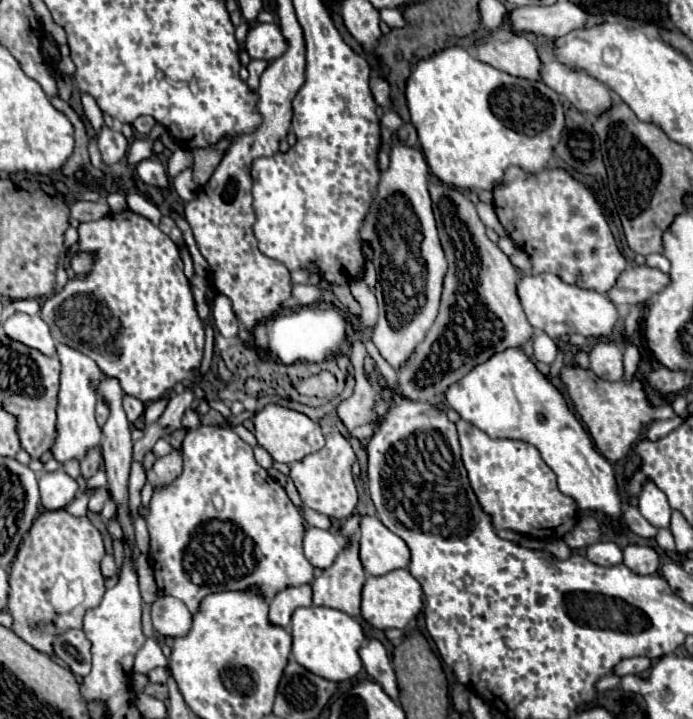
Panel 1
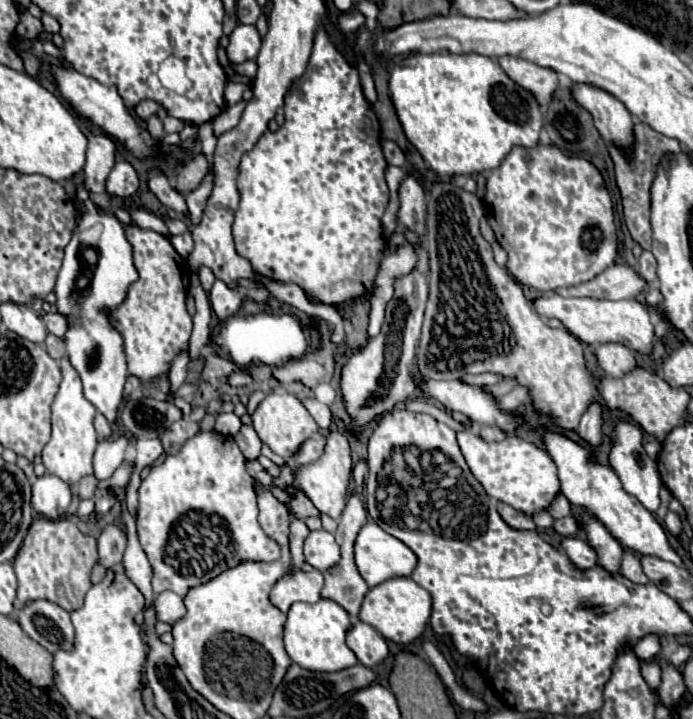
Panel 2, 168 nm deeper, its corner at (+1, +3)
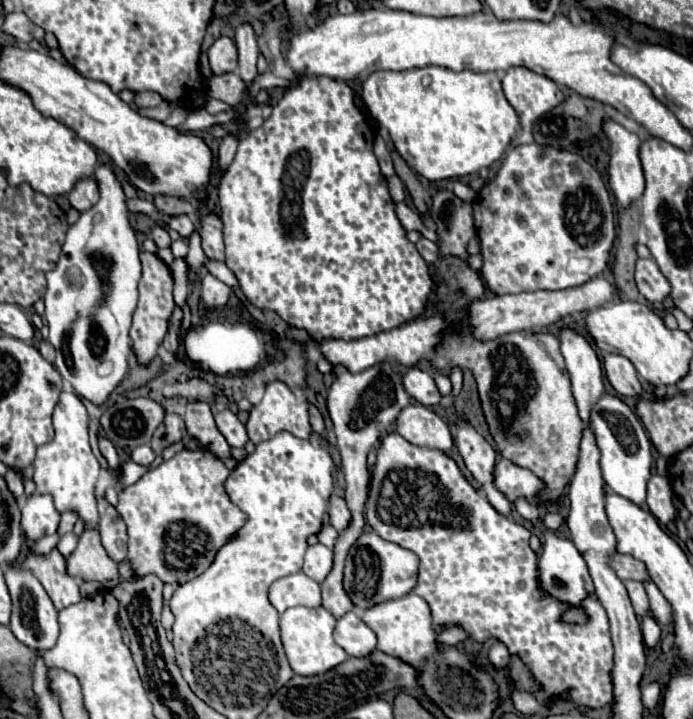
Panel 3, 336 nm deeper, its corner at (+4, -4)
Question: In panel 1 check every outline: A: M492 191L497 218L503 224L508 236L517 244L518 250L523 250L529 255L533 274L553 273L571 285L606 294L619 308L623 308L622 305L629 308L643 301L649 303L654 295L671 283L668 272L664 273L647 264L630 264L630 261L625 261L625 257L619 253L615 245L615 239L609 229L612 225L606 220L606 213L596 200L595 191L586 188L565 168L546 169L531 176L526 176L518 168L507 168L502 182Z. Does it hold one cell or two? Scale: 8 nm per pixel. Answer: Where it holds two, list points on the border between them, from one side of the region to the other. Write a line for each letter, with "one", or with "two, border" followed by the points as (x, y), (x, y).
A: two, border (630, 264), (617, 279), (606, 294)

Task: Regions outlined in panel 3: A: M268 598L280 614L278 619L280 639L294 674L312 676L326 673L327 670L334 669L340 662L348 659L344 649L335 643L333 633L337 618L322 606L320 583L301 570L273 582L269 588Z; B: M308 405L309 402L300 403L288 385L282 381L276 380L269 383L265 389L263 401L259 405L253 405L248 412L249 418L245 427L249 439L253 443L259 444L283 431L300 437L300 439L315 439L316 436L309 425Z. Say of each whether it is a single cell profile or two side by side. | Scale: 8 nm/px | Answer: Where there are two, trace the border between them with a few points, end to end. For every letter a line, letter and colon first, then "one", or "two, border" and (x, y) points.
A: two, border (321, 606), (290, 606), (280, 614)
B: one

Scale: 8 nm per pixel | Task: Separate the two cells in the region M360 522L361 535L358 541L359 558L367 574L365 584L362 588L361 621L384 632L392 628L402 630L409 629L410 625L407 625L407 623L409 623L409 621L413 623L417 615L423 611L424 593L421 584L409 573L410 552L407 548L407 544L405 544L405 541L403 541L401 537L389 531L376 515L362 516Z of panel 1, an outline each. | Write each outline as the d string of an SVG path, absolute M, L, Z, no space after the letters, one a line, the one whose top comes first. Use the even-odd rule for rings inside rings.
M376 515L362 516L360 522L359 558L367 575L408 568L410 552L401 537L389 531Z
M408 568L394 569L383 575L367 575L362 588L361 621L381 631L397 628L406 630L424 608L421 584L409 573Z

